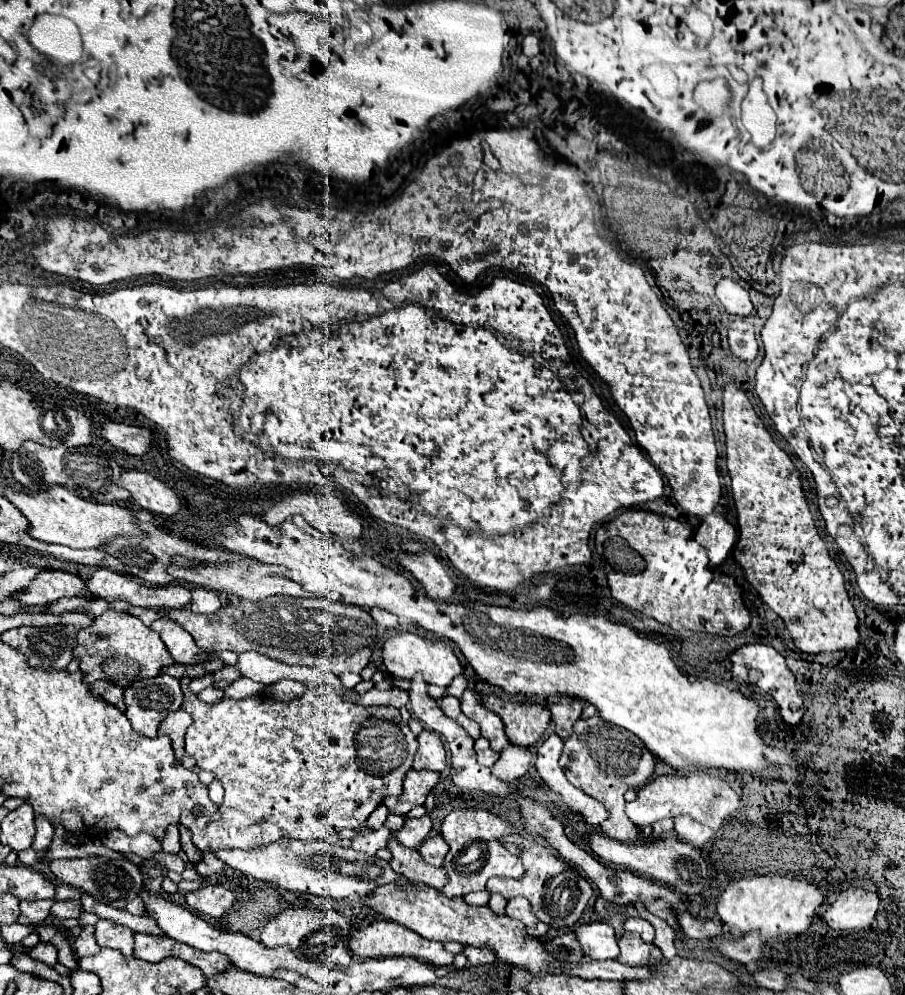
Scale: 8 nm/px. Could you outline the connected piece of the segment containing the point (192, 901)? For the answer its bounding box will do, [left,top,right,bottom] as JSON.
[185,884,235,918]

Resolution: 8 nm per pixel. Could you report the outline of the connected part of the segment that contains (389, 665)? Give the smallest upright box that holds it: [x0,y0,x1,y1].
[383,632,463,686]

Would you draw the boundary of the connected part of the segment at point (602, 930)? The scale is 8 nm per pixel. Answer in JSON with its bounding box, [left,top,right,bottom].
[575,922,619,960]

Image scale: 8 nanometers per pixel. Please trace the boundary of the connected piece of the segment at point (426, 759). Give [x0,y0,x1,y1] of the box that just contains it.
[413,730,447,772]

